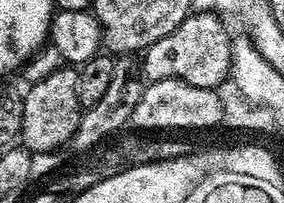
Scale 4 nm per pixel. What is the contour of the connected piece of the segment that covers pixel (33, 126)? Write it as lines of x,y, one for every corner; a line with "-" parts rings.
71,65
61,66
58,72
50,72
46,80
38,80
27,87
23,95
22,128
19,141
23,149
31,150
33,155
48,154
59,146
68,146
80,123
82,107
78,96
80,71

